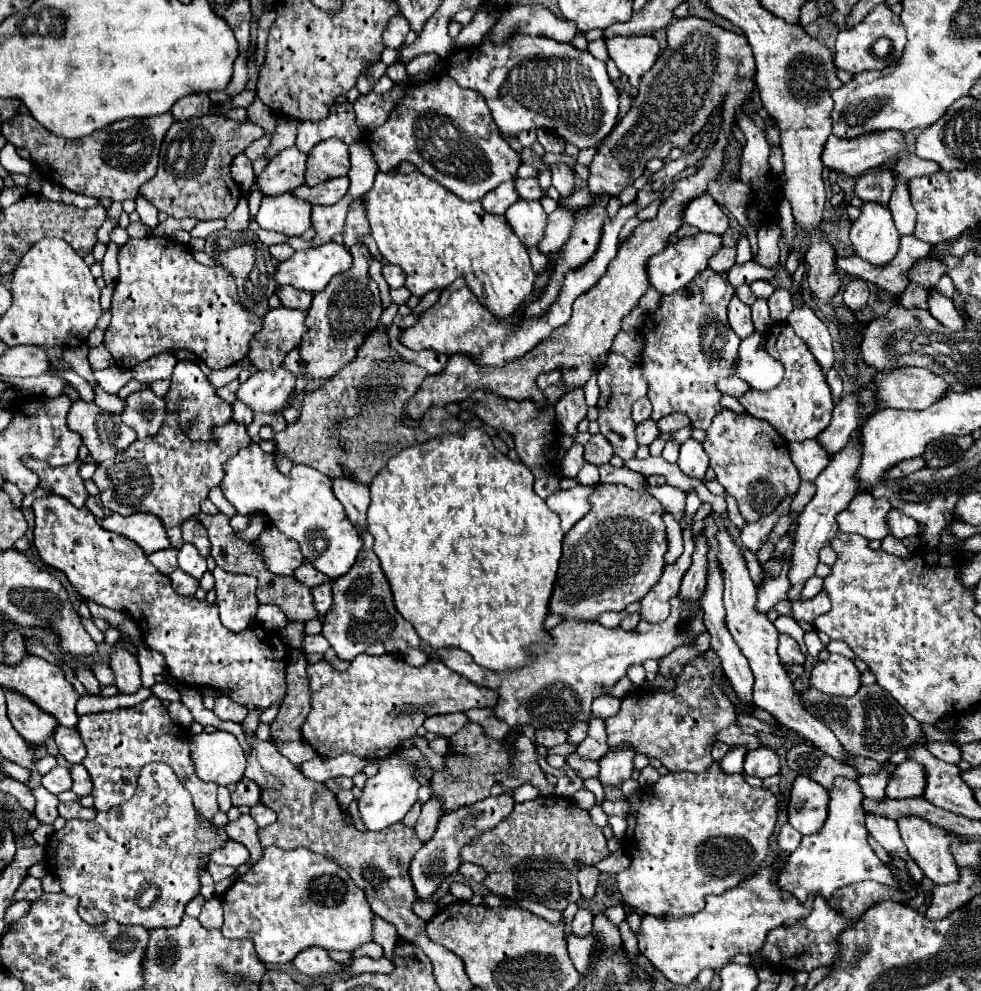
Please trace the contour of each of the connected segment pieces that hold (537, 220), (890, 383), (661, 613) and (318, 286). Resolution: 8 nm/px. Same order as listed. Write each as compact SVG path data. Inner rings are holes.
M518 200L506 210L504 218L526 248L536 246L542 240L546 228L546 212L542 210L540 202Z
M900 368L894 372L878 372L872 378L876 386L878 408L924 410L936 402L948 384L924 368Z
M692 528L684 534L684 552L682 556L674 562L664 566L664 574L660 582L642 598L642 612L640 616L646 618L648 622L662 622L670 614L670 598L680 590L682 576L686 574L690 566L690 556L694 552L694 542L692 542Z
M336 242L322 244L310 250L298 250L276 268L274 280L280 286L294 286L298 290L320 292L328 286L330 278L352 266L350 252Z

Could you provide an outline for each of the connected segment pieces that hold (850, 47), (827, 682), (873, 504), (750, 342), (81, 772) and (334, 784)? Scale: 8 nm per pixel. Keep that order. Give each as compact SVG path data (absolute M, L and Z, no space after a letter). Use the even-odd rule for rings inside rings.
M876 6L858 26L854 26L852 30L842 30L836 36L836 46L834 46L834 64L840 70L846 70L850 74L858 74L864 70L882 70L890 64L894 64L900 56L902 56L902 48L906 44L906 30L900 22L900 18L886 6ZM880 38L886 38L886 52L878 54L876 52L876 44Z
M830 654L828 660L818 662L812 668L810 682L824 694L854 696L860 688L860 672L846 656Z
M860 492L850 506L838 514L840 532L860 534L868 540L882 540L890 534L886 514L892 510L888 500L876 500L870 492Z
M754 332L752 336L744 338L738 354L740 364L736 364L736 372L740 372L740 378L746 380L752 388L764 392L782 382L784 366L766 352L764 334Z
M74 764L74 766L70 768L70 774L72 774L72 788L70 788L70 790L72 790L78 798L90 794L90 790L92 790L92 780L90 780L90 774L86 772L86 768L84 768L82 764Z
M346 777L331 778L326 781L326 788L330 792L338 792L338 790L350 790L352 788L352 780L348 780Z

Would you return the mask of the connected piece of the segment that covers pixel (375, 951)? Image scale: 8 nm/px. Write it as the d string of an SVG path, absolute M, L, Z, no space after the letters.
M366 942L364 946L360 946L360 948L356 948L356 950L354 950L354 958L370 956L370 958L378 960L378 958L382 958L382 954L384 954L384 950L382 950L378 944L374 944L374 942Z

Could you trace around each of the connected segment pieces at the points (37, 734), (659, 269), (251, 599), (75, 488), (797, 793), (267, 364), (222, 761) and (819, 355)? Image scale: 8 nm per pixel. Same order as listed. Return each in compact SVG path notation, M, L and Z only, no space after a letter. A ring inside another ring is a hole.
M4 690L6 694L6 706L8 706L8 718L16 732L22 734L24 740L44 744L48 736L54 734L56 718L52 718L48 712L40 710L24 694L16 694L16 690Z
M700 232L690 238L682 238L676 244L668 244L664 252L654 254L648 260L648 274L650 274L652 288L656 288L662 294L672 294L672 292L682 290L696 274L708 268L708 258L712 258L712 254L716 254L716 250L720 250L722 246L724 246L722 236L706 234L706 232Z
M218 566L212 574L216 580L216 606L224 626L232 632L240 632L252 626L252 622L256 622L258 610L258 600L254 596L256 578L228 574Z
M24 458L24 464L30 470L36 470L36 474L40 474L40 488L48 488L50 492L70 500L76 508L84 508L88 492L84 488L84 480L78 474L80 460L72 462L72 466L58 466L58 468L52 468L36 458Z
M806 776L794 780L788 804L788 822L804 836L822 828L828 814L828 790Z
M280 306L264 316L264 326L256 334L258 352L250 352L248 358L258 370L278 370L284 356L300 346L306 332L306 312Z
M202 732L190 738L196 774L204 782L236 784L244 776L246 754L230 732Z
M806 304L792 310L792 314L788 316L788 324L808 344L808 350L820 364L822 372L828 372L834 364L834 350L826 324Z

